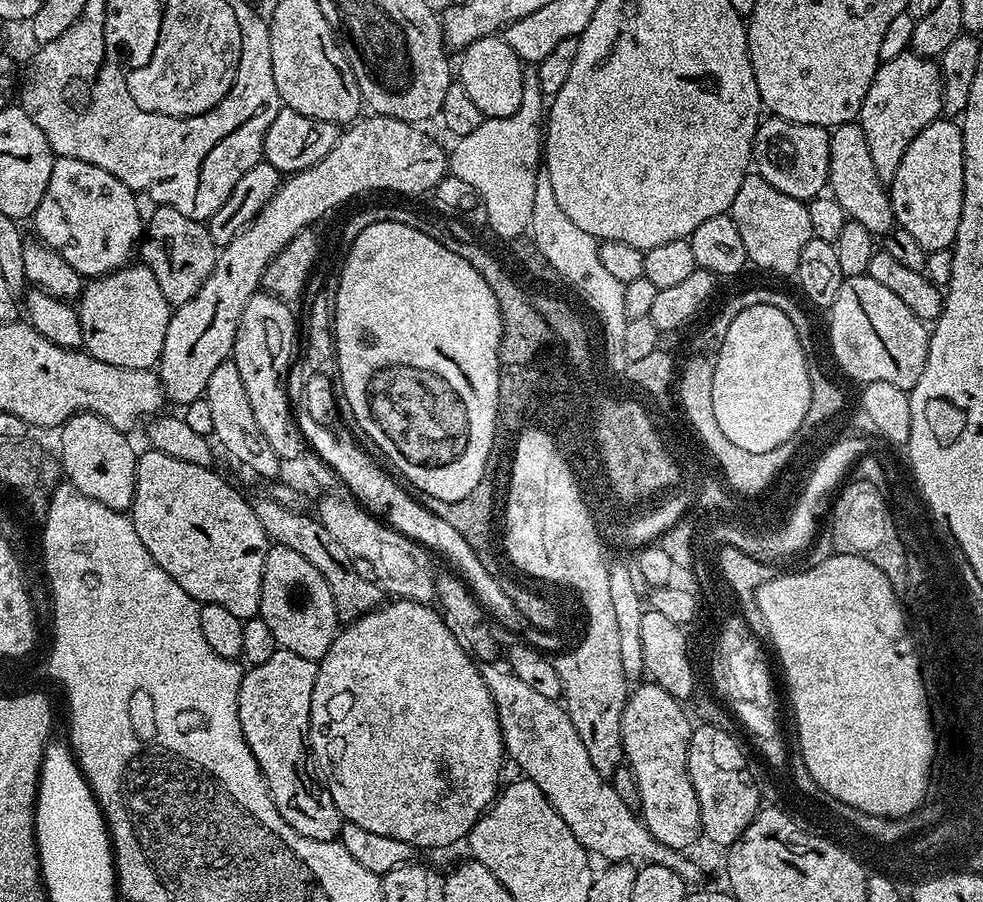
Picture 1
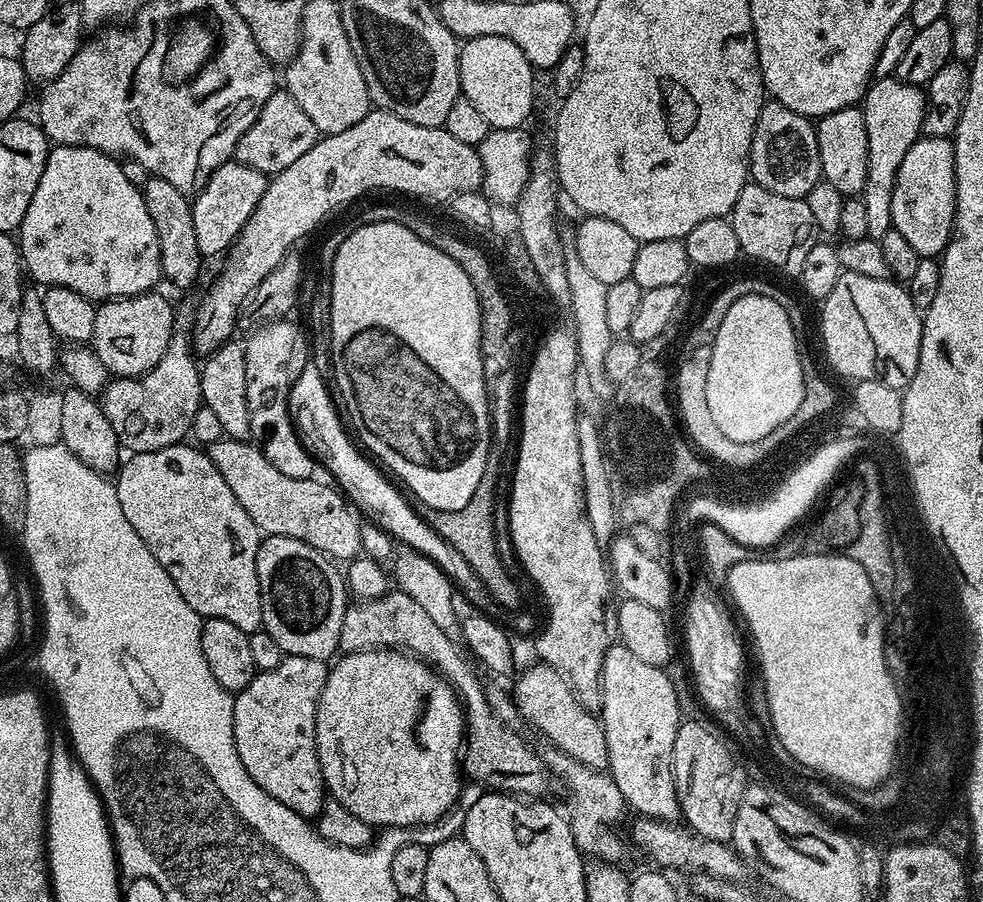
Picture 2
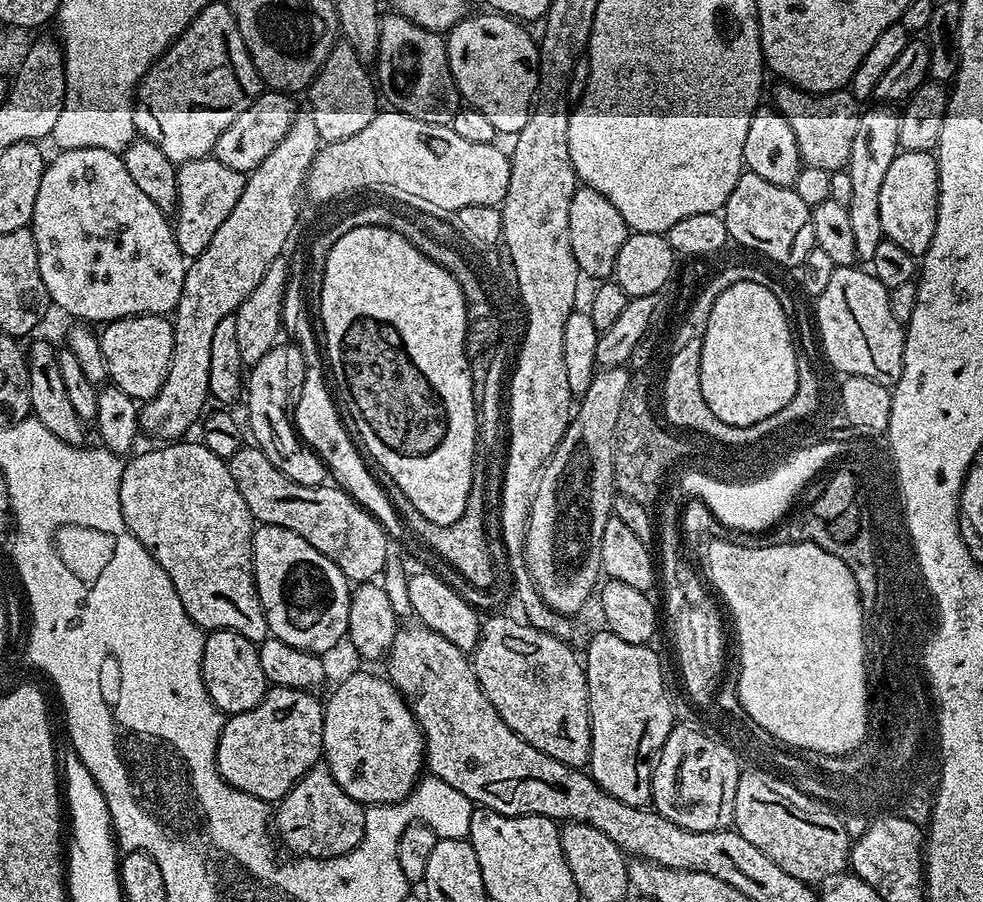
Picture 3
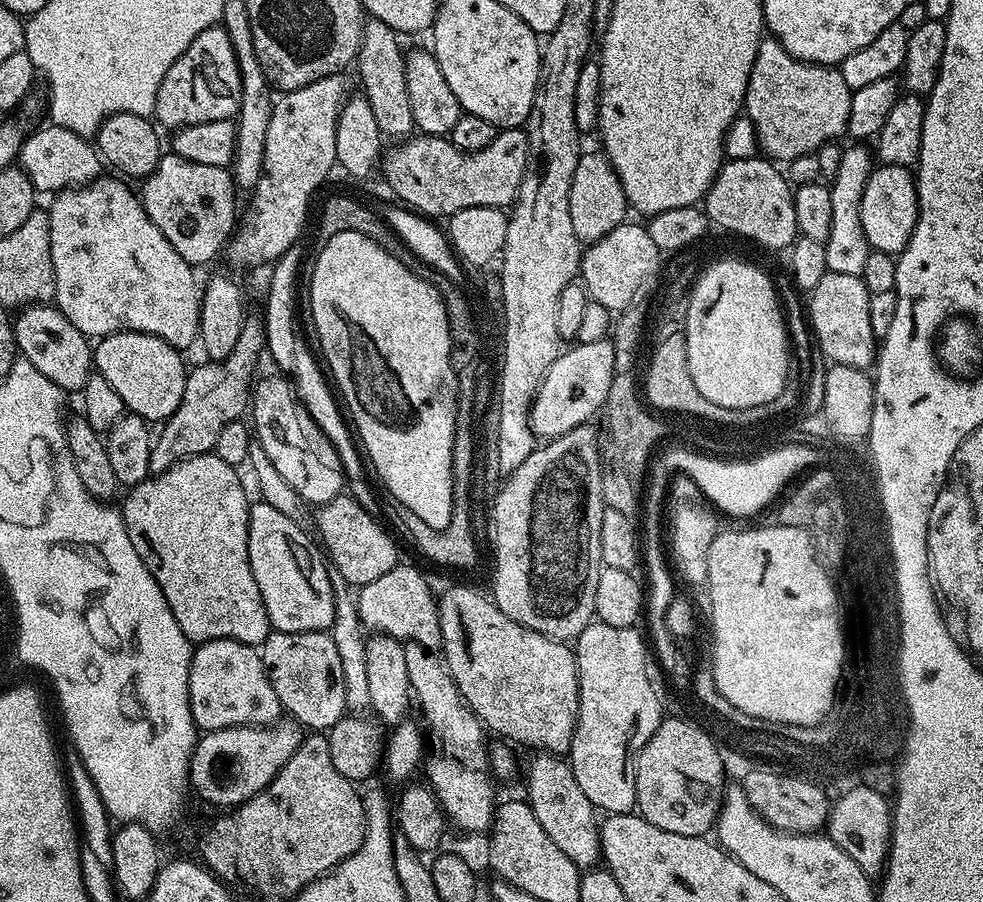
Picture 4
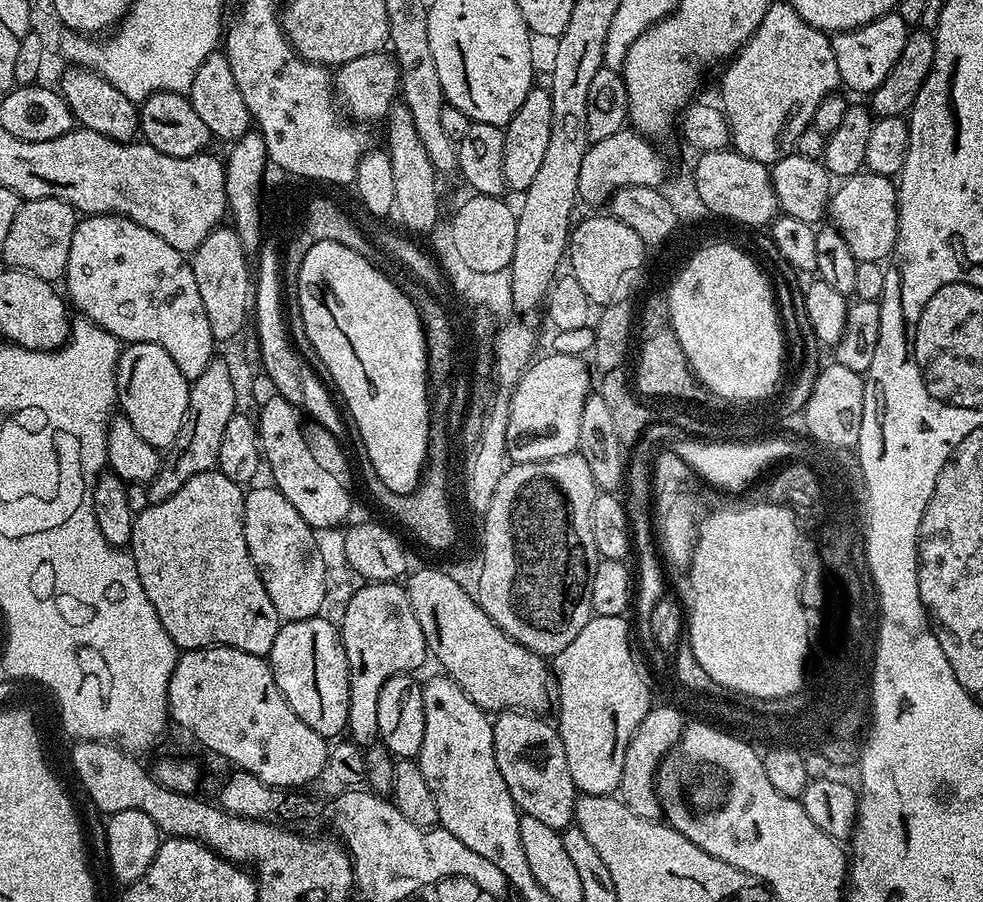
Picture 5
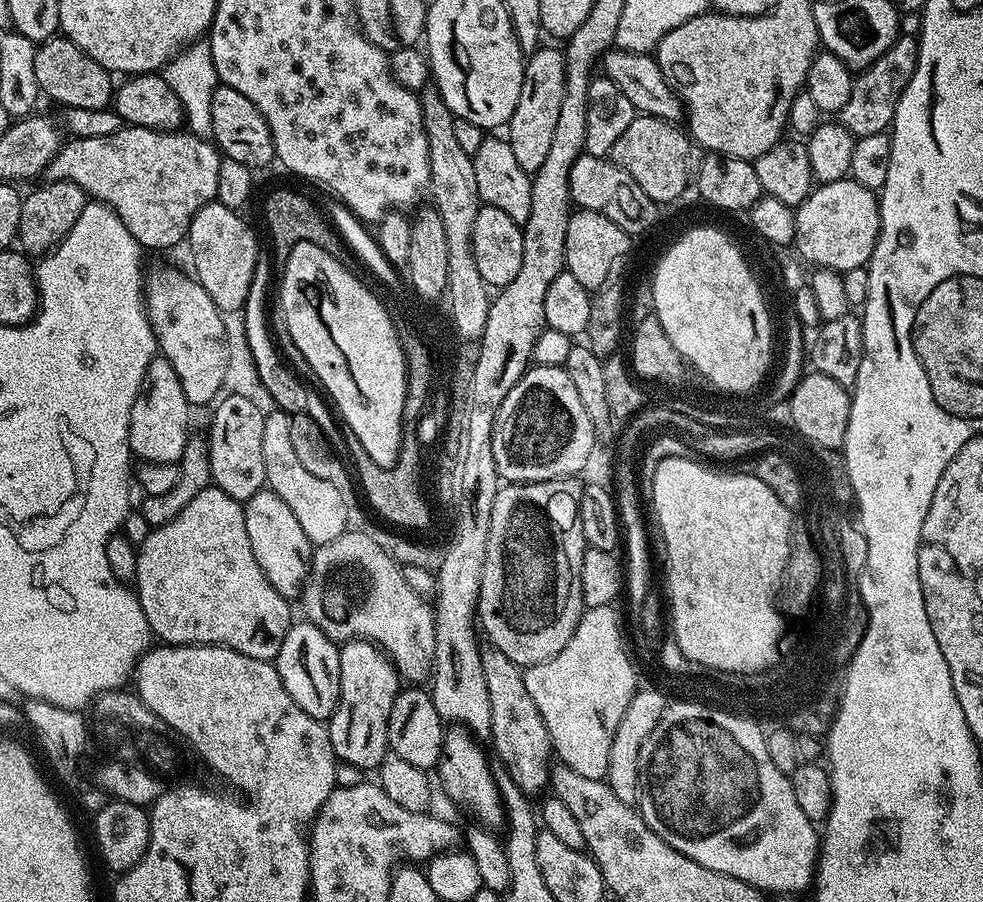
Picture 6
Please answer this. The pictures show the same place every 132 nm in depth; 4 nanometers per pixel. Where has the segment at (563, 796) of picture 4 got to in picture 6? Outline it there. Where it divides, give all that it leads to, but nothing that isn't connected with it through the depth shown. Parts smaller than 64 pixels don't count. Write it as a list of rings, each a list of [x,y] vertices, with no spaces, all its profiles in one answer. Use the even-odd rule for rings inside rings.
[[[491,646],[481,647],[480,657],[486,690],[490,693],[490,745],[504,763],[503,771],[525,794],[543,793],[550,784],[550,761],[554,756],[552,739],[546,730],[546,722],[542,722],[542,714],[538,714],[538,706],[534,706],[534,698],[526,694],[521,665],[510,662],[502,650]]]

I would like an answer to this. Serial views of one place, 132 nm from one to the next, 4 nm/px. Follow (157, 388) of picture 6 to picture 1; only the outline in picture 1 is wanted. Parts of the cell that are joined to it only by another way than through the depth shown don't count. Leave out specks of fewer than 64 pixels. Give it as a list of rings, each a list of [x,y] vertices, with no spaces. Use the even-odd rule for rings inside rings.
[[[132,262],[106,276],[89,279],[78,297],[78,311],[83,347],[94,358],[119,368],[151,369],[159,361],[173,309],[147,264]]]

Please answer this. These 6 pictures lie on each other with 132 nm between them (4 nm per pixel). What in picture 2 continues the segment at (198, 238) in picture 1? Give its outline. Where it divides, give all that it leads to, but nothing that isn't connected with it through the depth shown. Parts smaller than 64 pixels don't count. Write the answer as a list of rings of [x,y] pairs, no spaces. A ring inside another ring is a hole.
[[[152,176],[143,186],[146,210],[150,210],[150,218],[154,218],[154,230],[158,230],[158,246],[160,247],[160,270],[165,281],[169,280],[176,288],[188,288],[200,276],[202,257],[198,250],[198,242],[194,235],[194,218],[189,197],[178,186],[170,186],[166,178]]]

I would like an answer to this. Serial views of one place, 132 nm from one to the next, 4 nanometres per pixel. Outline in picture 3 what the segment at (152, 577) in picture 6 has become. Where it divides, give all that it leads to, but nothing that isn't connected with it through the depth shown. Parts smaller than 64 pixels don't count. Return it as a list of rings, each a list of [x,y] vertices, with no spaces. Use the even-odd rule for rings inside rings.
[[[168,442],[160,446],[164,448],[131,457],[133,460],[118,476],[122,518],[134,538],[138,538],[156,564],[166,570],[186,614],[199,628],[237,632],[259,646],[269,639],[270,633],[252,570],[252,515],[242,494],[238,494],[225,457],[214,454],[202,442],[180,443],[184,442]]]

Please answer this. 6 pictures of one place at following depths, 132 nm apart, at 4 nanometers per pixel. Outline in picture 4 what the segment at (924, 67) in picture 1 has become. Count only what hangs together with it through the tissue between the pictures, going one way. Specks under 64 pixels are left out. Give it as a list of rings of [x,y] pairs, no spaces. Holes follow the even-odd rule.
[[[845,147],[842,151],[842,162],[838,166],[838,174],[830,182],[831,215],[830,234],[824,241],[826,250],[826,266],[834,274],[850,274],[863,277],[866,270],[866,258],[869,254],[866,230],[862,230],[862,194],[866,190],[866,182],[874,167],[874,156],[867,147]]]

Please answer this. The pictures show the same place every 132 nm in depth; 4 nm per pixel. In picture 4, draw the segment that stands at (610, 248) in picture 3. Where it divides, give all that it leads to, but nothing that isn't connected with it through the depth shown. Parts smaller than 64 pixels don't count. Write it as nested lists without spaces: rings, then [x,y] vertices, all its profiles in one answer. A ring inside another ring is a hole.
[[[585,151],[580,157],[578,166],[574,166],[574,178],[570,182],[570,223],[574,226],[576,237],[585,245],[593,244],[606,234],[610,234],[610,230],[614,230],[619,224],[625,223],[627,216],[624,215],[627,212],[630,212],[630,205],[612,163],[608,161],[603,151]]]

